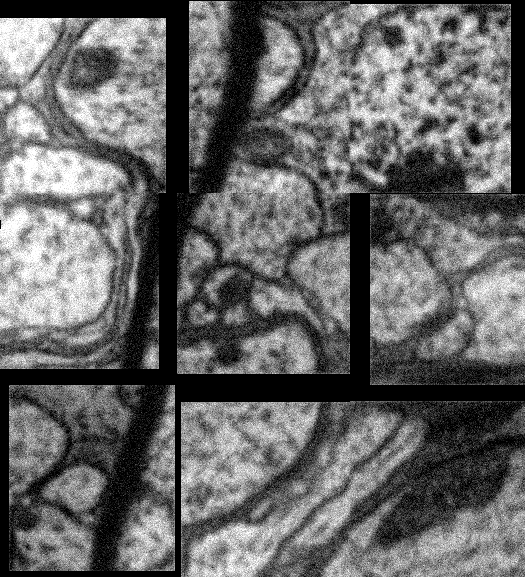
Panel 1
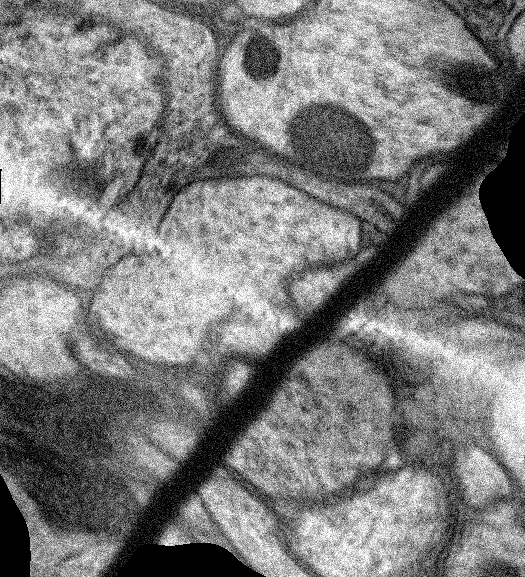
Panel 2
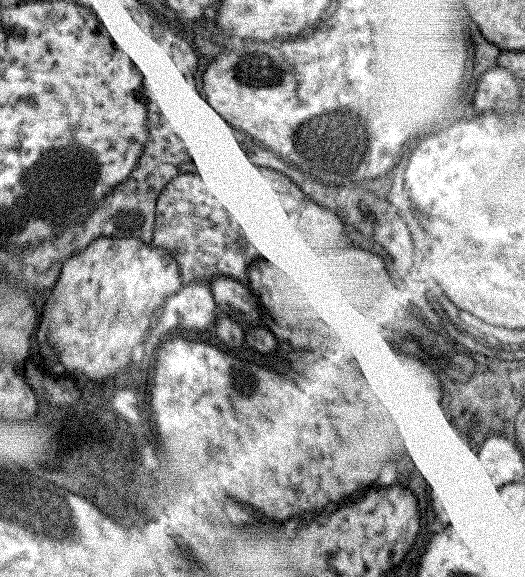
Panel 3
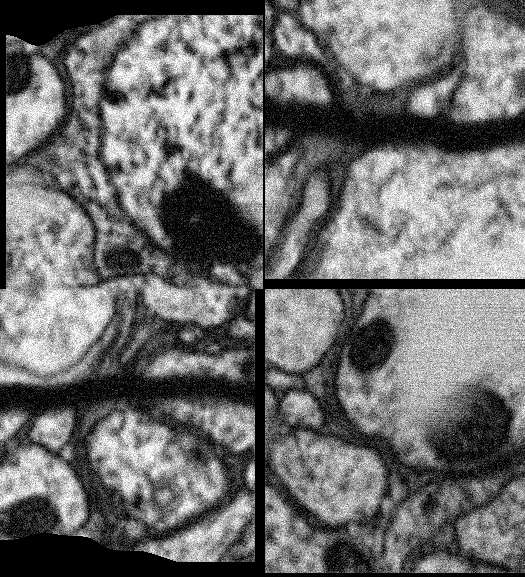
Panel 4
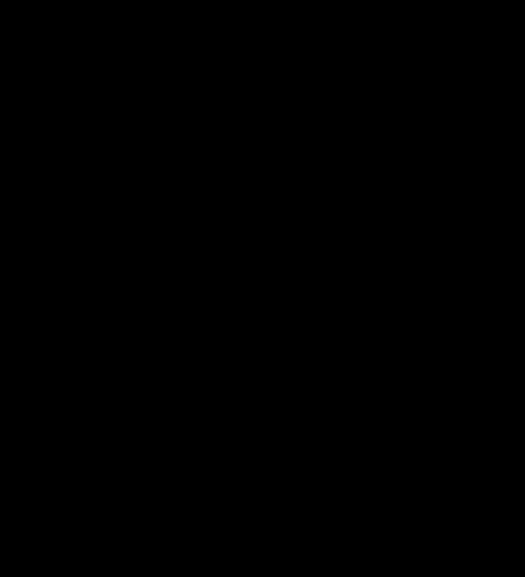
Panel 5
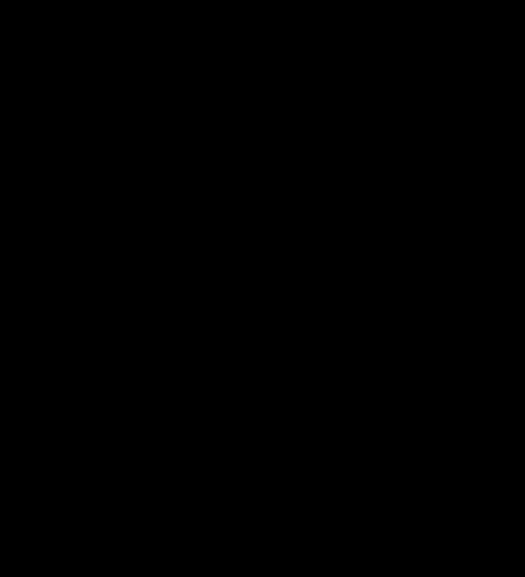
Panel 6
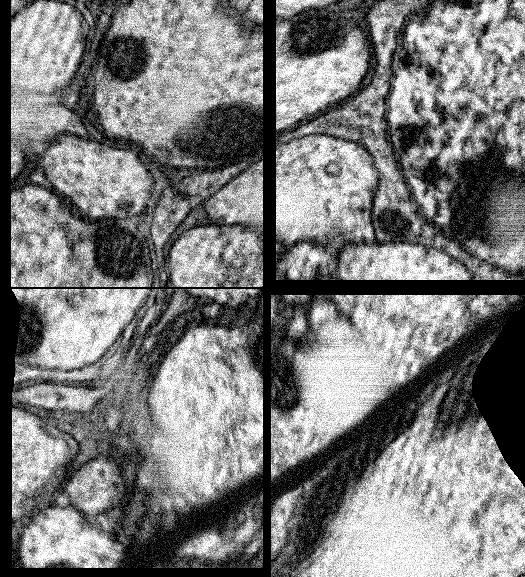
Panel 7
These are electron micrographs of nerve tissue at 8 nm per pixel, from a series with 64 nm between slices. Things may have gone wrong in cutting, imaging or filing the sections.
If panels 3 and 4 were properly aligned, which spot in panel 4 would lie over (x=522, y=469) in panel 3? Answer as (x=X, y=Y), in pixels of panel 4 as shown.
(x=23, y=433)

